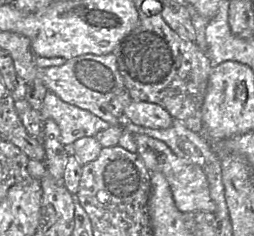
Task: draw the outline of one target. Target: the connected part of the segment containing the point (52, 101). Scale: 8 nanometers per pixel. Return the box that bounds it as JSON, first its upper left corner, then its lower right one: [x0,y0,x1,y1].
[43,90,111,146]

